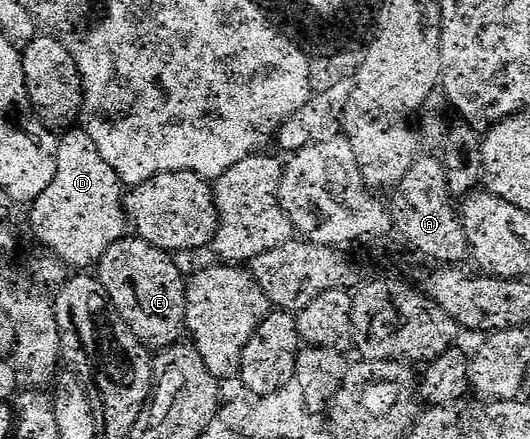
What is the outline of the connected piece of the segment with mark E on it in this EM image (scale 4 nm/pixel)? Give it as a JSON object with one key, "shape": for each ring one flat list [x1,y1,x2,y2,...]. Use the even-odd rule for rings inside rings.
{"shape":[[136,235,115,239,98,259,95,276,113,310,127,323,131,335,153,351,160,351,182,336,185,329,186,277,175,267,166,250]]}

